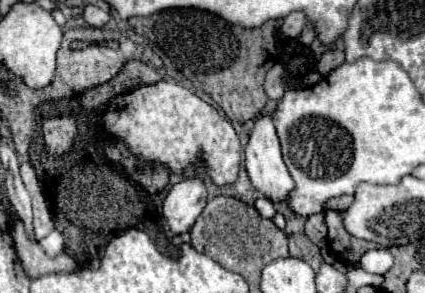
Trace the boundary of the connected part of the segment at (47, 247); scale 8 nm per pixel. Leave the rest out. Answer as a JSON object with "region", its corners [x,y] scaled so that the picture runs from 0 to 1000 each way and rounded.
{"region":[[[120,788],[111,809],[92,823],[92,836],[115,877],[134,877],[139,863],[148,863],[148,802],[139,788]]]}

